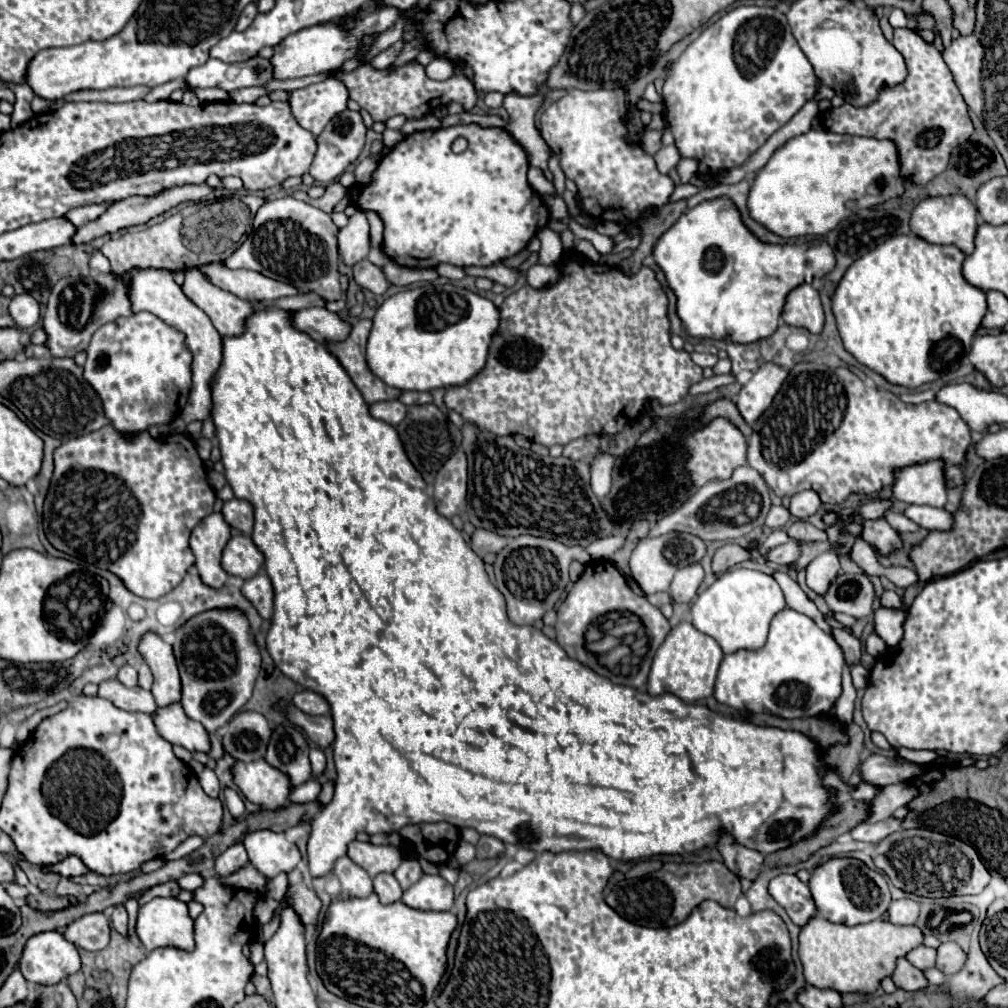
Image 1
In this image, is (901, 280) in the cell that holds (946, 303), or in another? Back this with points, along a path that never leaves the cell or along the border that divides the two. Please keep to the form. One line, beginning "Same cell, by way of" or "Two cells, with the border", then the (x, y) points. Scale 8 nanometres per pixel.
Same cell, by way of (942, 286), (934, 281)

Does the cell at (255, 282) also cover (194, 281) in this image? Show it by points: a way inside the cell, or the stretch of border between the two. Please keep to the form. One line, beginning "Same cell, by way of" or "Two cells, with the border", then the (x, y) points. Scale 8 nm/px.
Two cells, with the border (199, 268), (199, 271), (219, 289), (228, 291), (245, 301), (252, 302)

